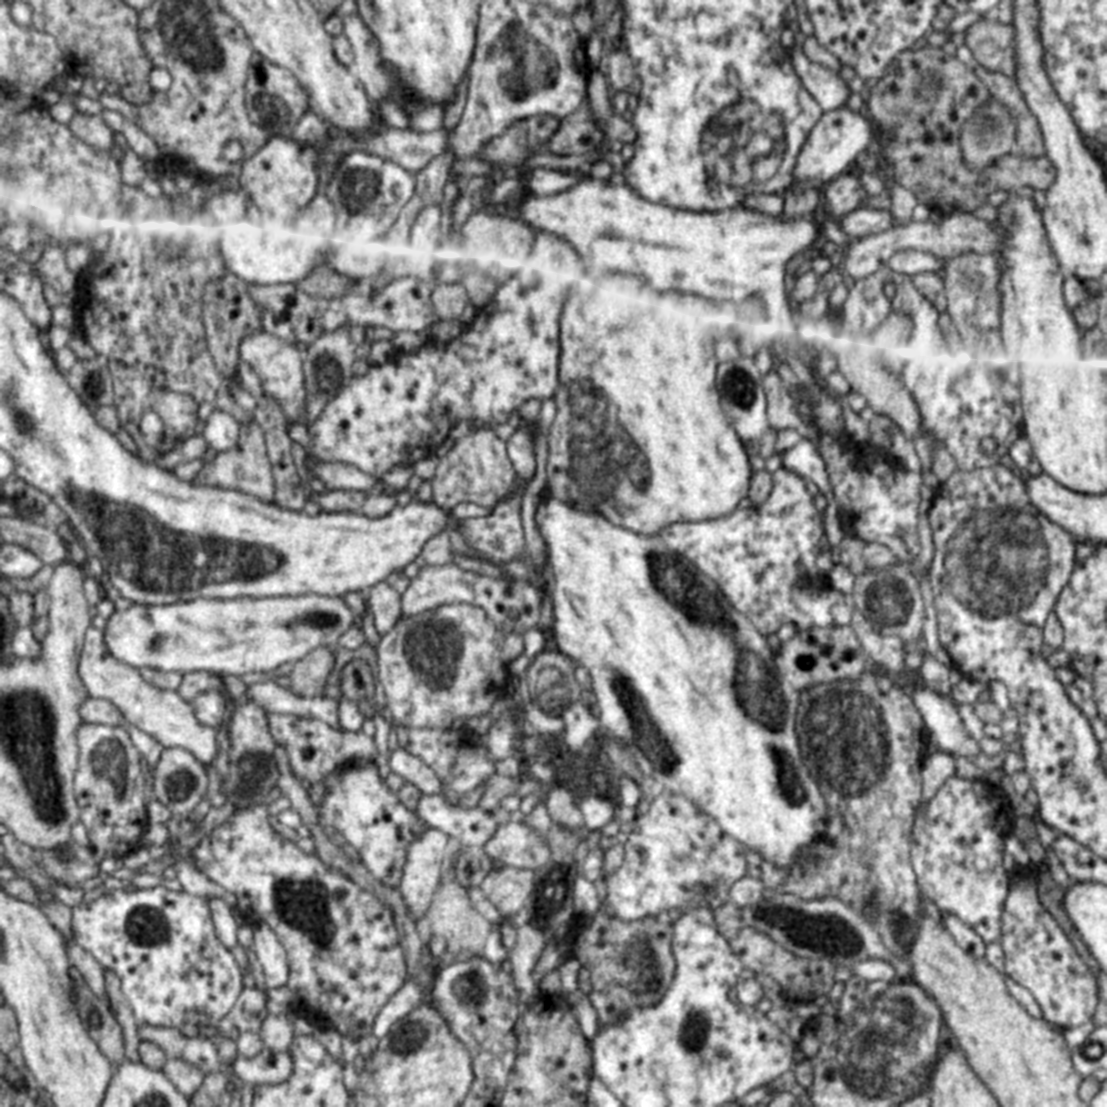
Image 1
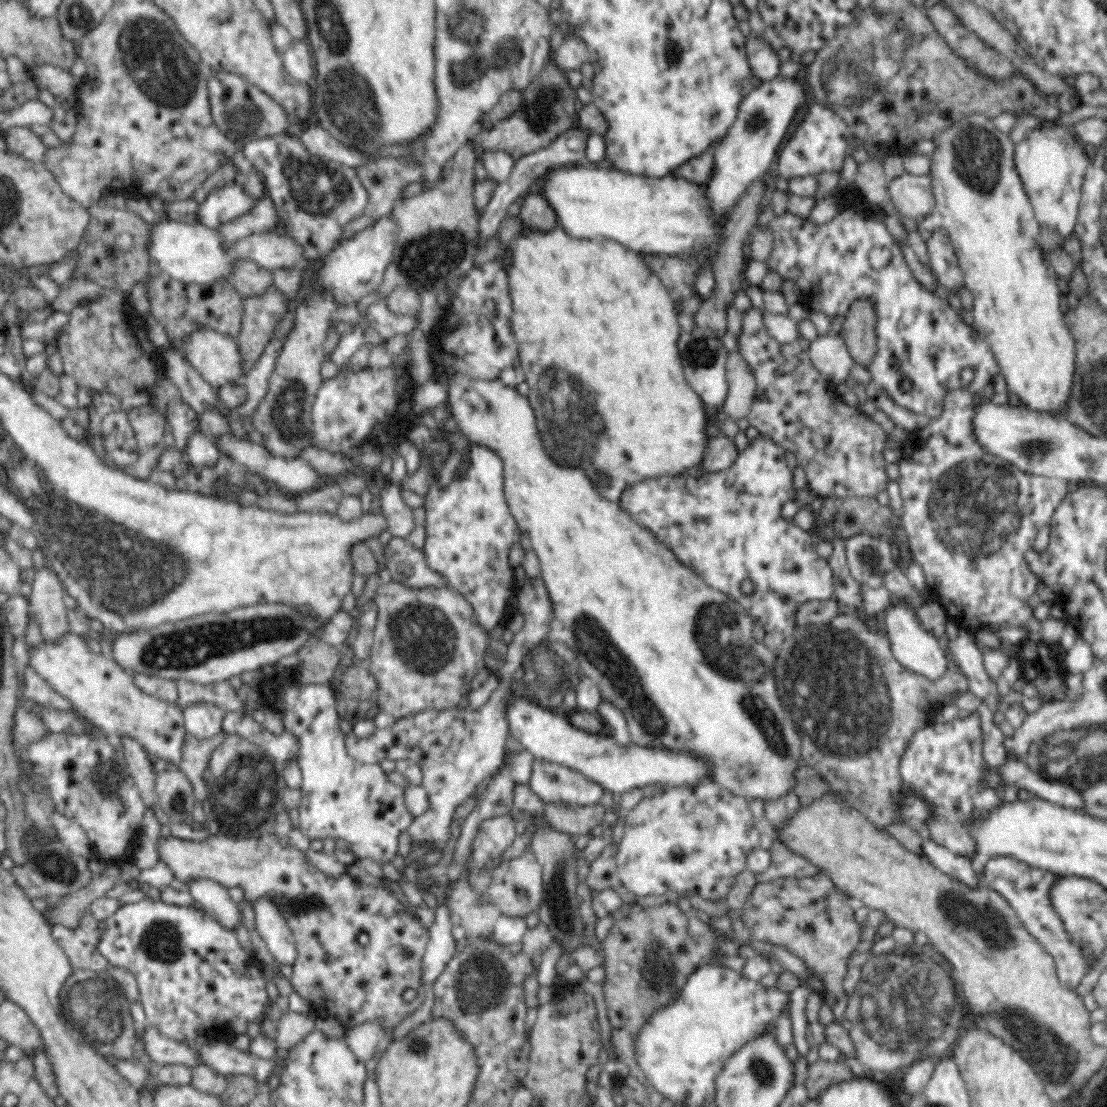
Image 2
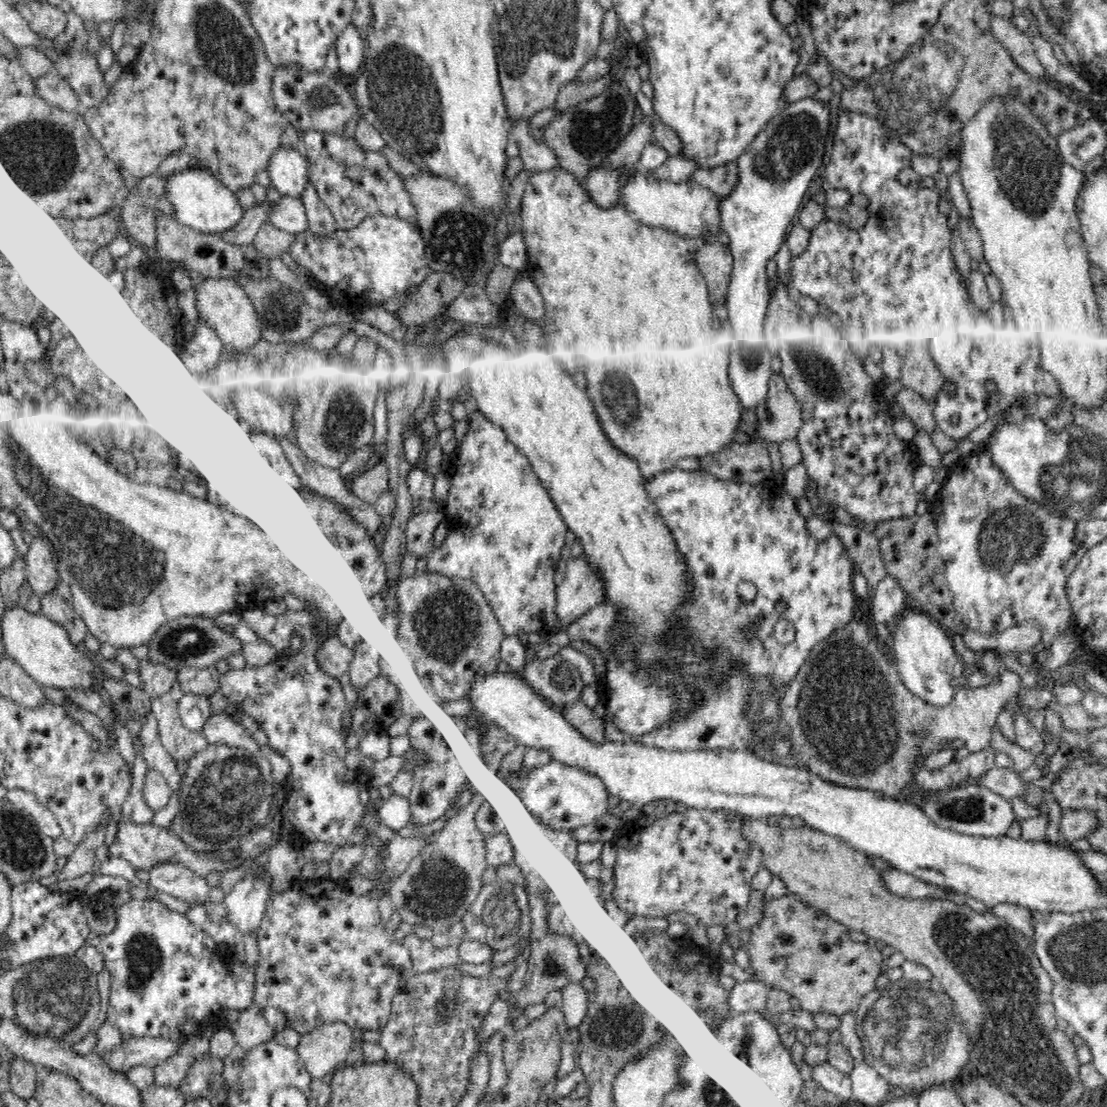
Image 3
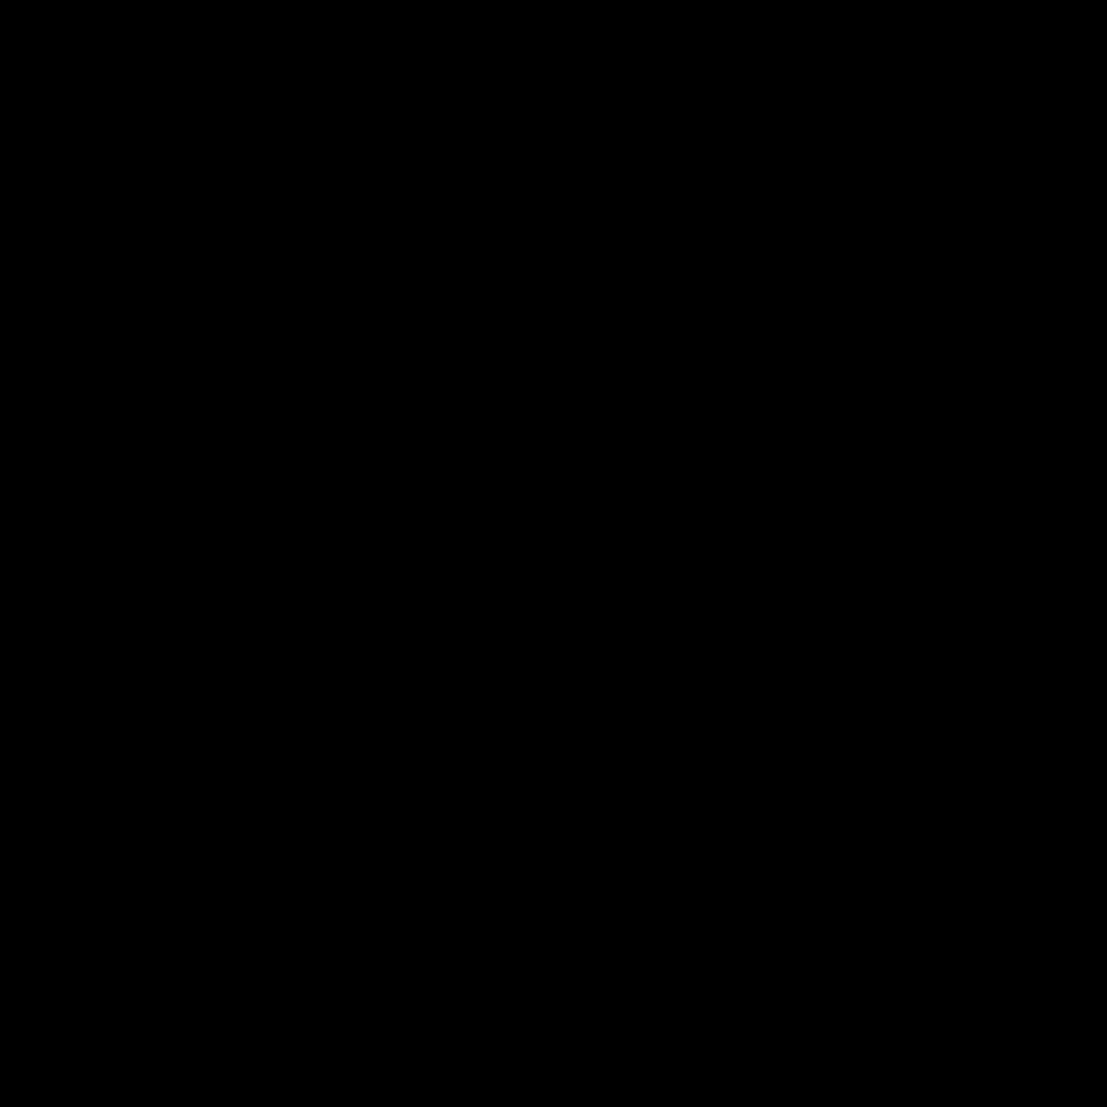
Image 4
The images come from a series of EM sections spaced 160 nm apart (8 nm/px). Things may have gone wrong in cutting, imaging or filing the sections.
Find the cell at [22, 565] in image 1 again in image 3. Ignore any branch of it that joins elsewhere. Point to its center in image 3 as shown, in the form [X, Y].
[0, 549]

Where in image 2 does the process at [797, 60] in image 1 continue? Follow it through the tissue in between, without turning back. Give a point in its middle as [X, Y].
[766, 63]

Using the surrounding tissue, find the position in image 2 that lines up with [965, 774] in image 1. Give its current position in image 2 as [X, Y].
[964, 725]

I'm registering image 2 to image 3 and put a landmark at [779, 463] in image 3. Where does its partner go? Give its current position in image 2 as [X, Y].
[730, 452]

